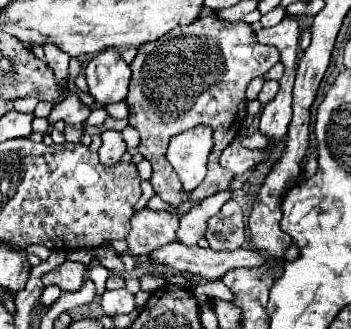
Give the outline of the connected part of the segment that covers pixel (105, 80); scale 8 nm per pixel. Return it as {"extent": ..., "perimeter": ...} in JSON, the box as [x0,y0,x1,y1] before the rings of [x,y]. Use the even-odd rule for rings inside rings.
{"extent":[86,49,130,105],"perimeter":[[[106,49],[98,53],[86,67],[86,81],[98,105],[124,101],[130,75],[130,65],[120,57],[120,51],[116,49]]]}

